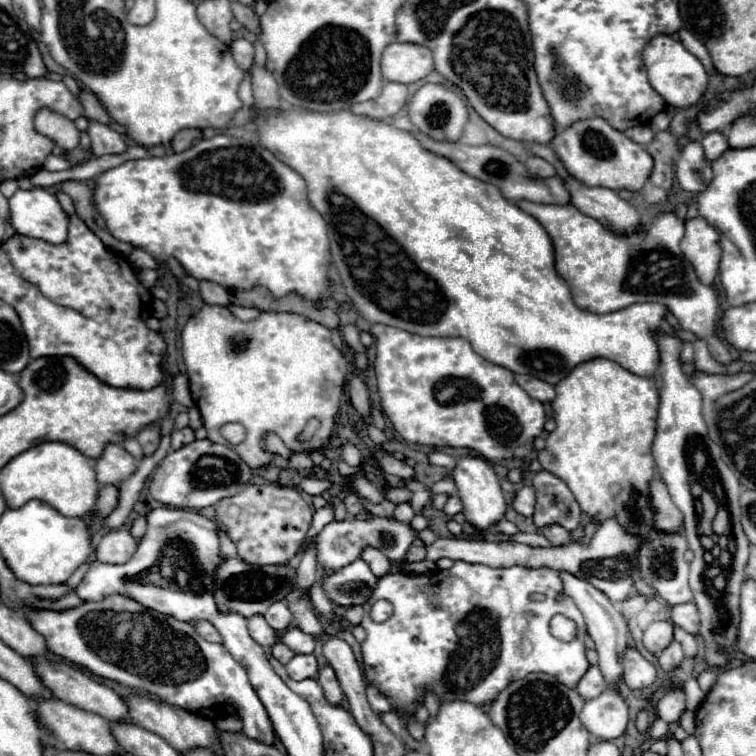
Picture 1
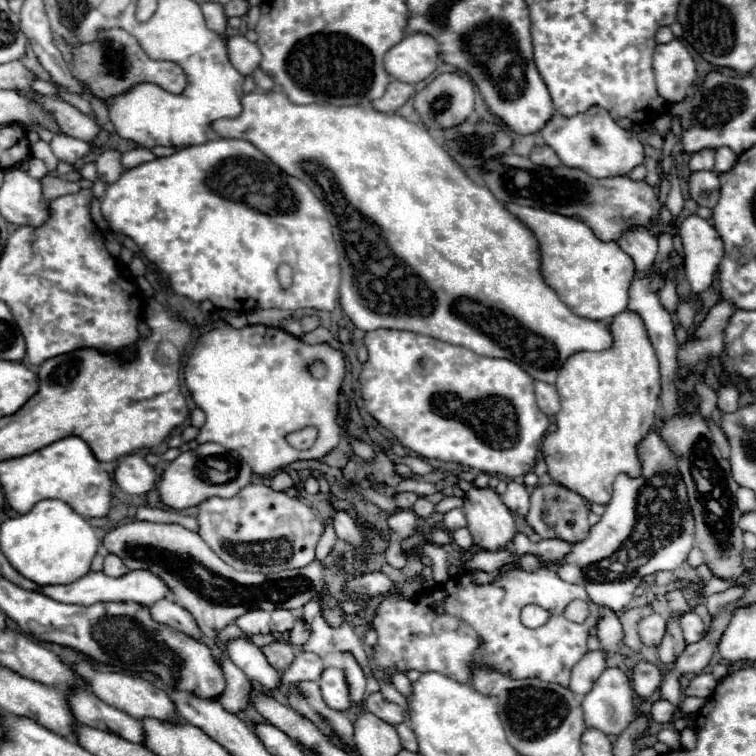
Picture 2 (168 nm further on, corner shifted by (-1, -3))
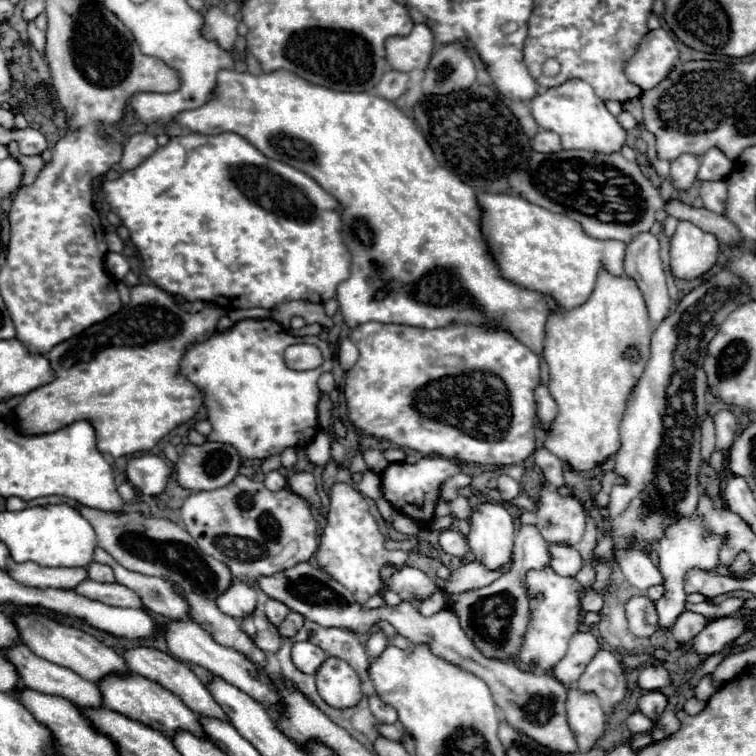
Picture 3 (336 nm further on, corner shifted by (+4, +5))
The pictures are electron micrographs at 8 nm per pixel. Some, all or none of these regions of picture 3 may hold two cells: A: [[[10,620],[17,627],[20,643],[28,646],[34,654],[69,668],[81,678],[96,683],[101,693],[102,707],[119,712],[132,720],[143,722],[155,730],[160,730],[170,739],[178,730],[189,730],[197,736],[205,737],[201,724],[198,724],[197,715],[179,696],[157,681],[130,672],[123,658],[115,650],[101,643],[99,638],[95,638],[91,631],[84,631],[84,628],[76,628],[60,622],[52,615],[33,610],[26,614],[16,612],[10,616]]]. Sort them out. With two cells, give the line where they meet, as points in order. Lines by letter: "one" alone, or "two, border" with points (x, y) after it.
A: two, border (129, 672), (107, 673), (95, 682)

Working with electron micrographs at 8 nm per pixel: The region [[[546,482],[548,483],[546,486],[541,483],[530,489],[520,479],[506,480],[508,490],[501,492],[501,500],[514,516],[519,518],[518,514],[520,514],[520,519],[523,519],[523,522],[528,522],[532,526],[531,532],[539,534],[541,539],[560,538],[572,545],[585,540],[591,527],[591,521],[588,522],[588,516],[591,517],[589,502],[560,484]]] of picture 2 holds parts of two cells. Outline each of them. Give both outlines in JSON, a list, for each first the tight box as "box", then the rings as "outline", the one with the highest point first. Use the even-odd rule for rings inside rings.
[{"box":[501,479,530,519],"outline":[[[520,479],[506,480],[505,483],[508,483],[508,490],[501,492],[501,500],[514,516],[519,518],[520,514],[520,519],[523,519],[530,509],[530,488],[527,488]]]},{"box":[523,482,591,545],"outline":[[[546,482],[548,483],[546,486],[541,483],[530,489],[530,509],[523,522],[528,522],[532,526],[531,532],[539,534],[541,539],[560,538],[572,545],[585,540],[591,527],[591,521],[588,522],[588,516],[591,517],[589,502],[560,484]]]}]

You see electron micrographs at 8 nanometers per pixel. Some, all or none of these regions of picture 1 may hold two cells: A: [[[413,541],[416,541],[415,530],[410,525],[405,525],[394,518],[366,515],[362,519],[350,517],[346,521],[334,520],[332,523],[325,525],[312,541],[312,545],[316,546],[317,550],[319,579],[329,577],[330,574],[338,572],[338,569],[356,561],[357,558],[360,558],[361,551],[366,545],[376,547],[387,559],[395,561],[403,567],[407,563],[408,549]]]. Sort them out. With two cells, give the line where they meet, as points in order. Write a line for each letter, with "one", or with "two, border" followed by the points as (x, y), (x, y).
A: one

